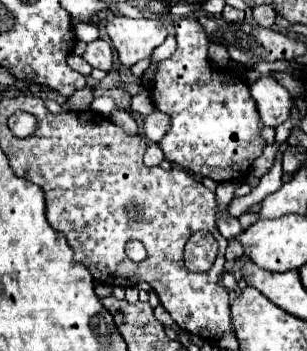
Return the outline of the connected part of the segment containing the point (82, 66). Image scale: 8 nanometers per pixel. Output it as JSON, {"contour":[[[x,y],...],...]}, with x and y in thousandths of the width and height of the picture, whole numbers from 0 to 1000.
{"contour":[[[228,151],[228,162],[215,162],[221,174],[221,185],[241,197],[241,202],[254,202],[254,208],[267,208],[267,214],[287,214],[293,202],[300,202],[300,191],[261,162],[261,157],[241,157],[241,151]]]}

